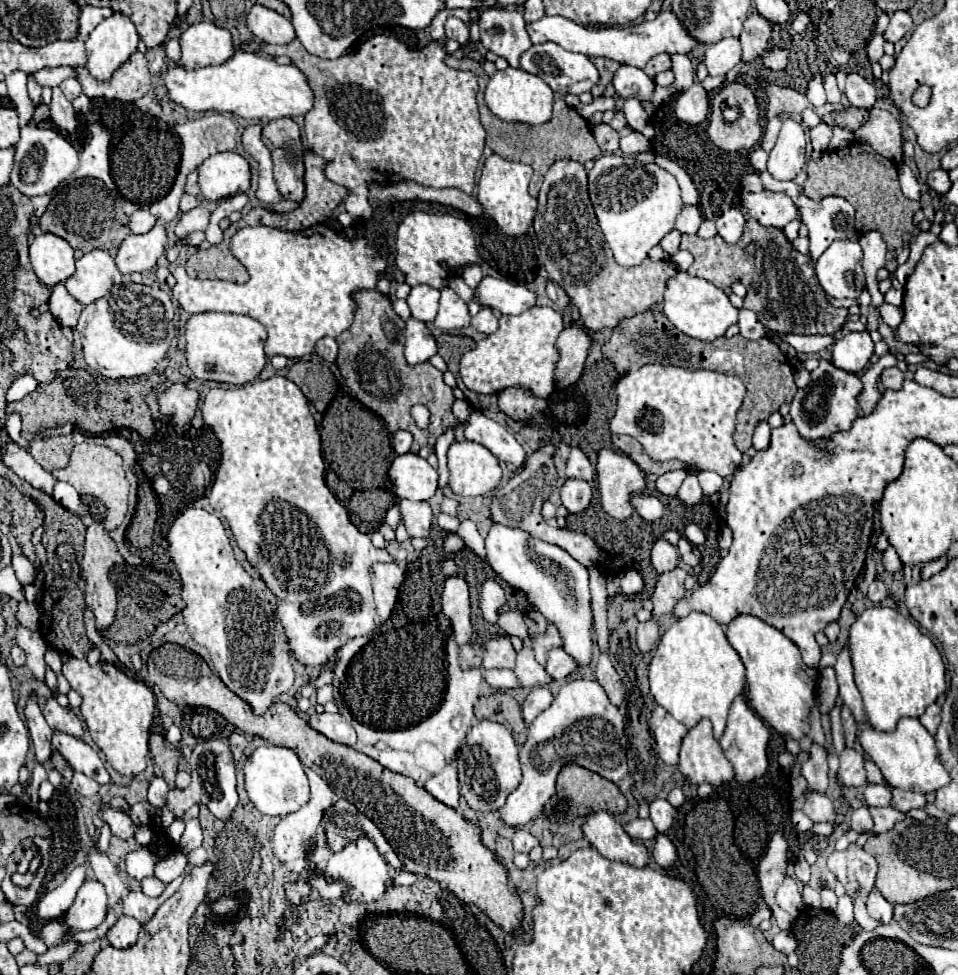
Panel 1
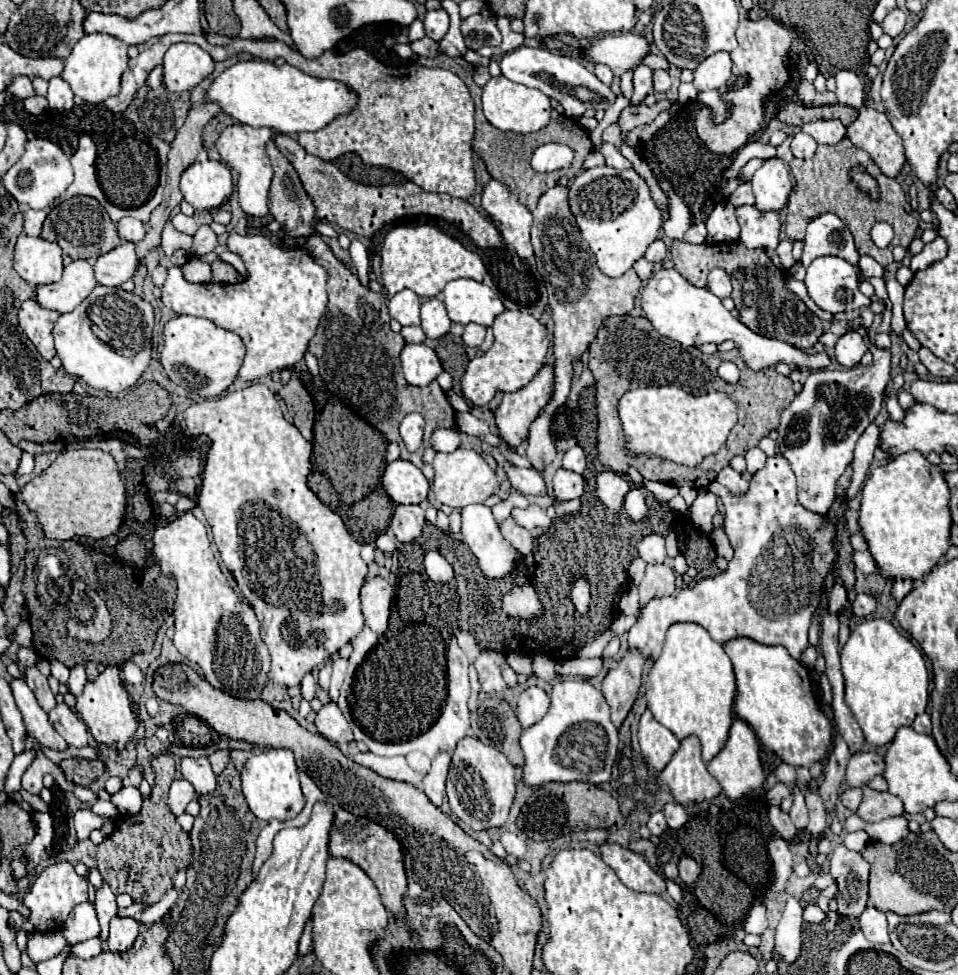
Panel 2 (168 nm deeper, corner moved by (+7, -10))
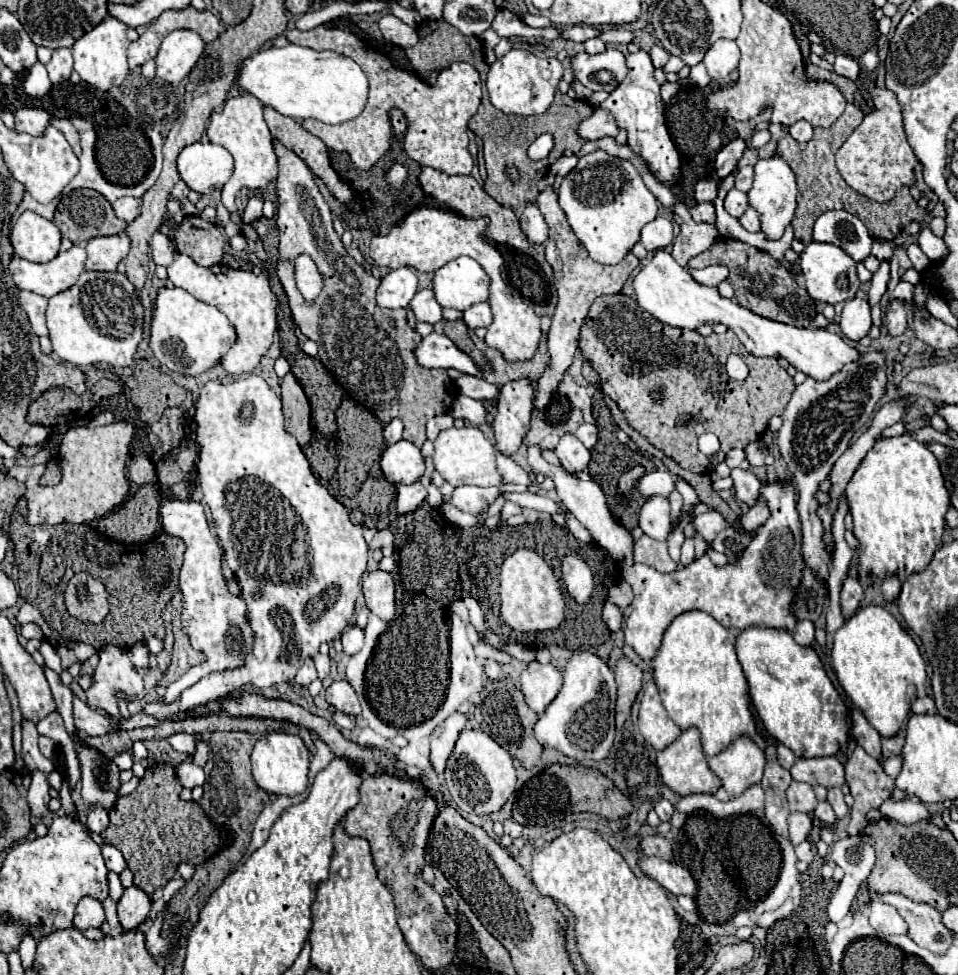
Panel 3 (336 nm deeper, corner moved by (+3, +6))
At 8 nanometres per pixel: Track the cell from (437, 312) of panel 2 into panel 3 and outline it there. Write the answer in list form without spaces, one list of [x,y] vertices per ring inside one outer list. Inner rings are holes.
[[[431,288],[419,290],[409,306],[413,308],[417,320],[423,320],[423,322],[429,322],[429,324],[437,324],[439,320],[443,320],[443,308],[435,300],[435,294],[433,294]]]

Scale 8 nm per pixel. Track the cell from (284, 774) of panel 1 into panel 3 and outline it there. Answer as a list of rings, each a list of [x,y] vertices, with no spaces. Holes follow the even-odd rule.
[[[267,732],[253,748],[251,770],[257,786],[269,794],[277,796],[297,796],[307,788],[307,768],[309,768],[309,750],[303,740],[295,734],[285,732]]]

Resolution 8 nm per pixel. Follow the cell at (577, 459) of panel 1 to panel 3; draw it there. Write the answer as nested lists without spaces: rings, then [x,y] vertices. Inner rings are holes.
[[[581,424],[577,430],[575,430],[575,438],[581,440],[585,444],[585,448],[593,448],[595,442],[597,442],[597,428],[593,424]]]

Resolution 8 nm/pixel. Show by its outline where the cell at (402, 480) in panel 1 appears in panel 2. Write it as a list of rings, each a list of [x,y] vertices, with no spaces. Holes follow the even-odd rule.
[[[407,460],[389,462],[381,486],[395,504],[421,504],[429,492],[429,482],[423,472]]]

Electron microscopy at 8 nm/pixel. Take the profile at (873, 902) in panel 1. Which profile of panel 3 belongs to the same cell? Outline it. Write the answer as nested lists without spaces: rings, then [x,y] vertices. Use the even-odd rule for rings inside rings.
[[[881,898],[871,900],[871,904],[869,904],[869,922],[883,936],[905,934],[907,932],[907,924],[899,916],[899,912],[893,906],[885,904]]]

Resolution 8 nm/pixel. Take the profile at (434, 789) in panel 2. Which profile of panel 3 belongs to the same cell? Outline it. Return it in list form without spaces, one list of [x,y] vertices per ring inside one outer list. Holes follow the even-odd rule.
[[[455,712],[445,722],[441,722],[431,734],[431,766],[437,776],[445,774],[445,762],[453,752],[453,746],[459,738],[459,732],[465,728],[465,722],[467,718]]]

